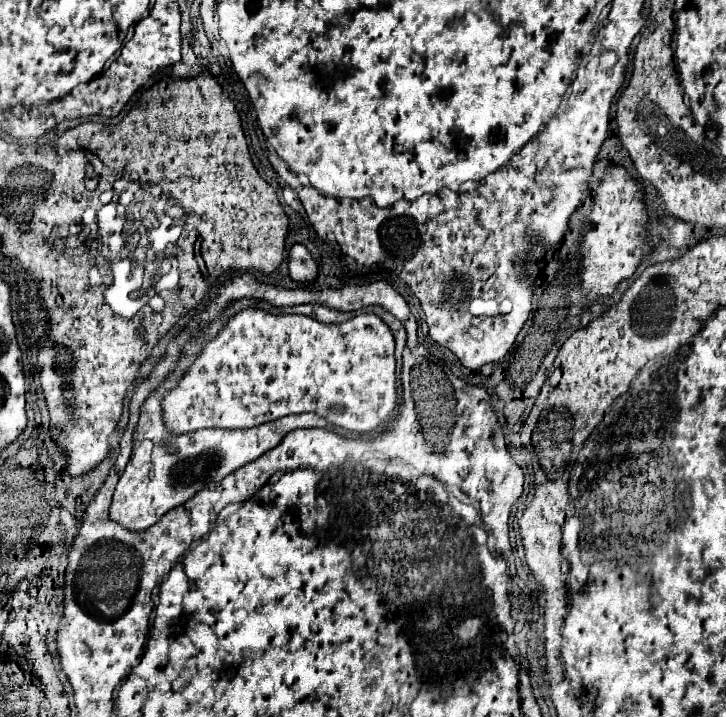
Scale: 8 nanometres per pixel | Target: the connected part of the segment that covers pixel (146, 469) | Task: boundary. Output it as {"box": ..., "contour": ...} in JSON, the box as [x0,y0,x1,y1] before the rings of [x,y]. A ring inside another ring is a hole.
{"box":[108,382,324,532],"contour":[[[164,382],[144,400],[140,406],[140,422],[134,430],[134,452],[136,448],[148,440],[152,444],[152,452],[148,458],[136,460],[132,452],[130,462],[120,476],[120,482],[114,490],[114,498],[108,510],[110,520],[118,522],[126,530],[142,532],[156,524],[168,510],[184,504],[196,492],[200,492],[208,482],[218,482],[244,464],[256,460],[264,452],[276,448],[284,436],[298,428],[324,428],[324,418],[318,414],[296,414],[286,416],[268,424],[260,424],[248,430],[196,430],[184,436],[172,436],[160,416],[160,400],[164,398]],[[138,432],[138,438],[136,438]]]}

